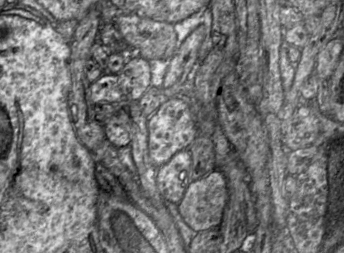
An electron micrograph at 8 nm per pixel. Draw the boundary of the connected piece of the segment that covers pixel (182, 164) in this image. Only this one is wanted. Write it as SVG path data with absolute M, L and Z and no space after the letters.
M189 149L177 152L167 163L158 167L156 185L165 203L178 204L184 196L190 180L192 157Z

